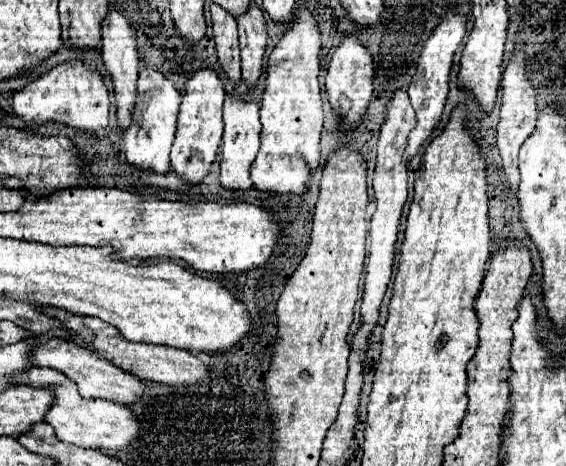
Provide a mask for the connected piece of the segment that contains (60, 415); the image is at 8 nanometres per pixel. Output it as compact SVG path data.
M32 368L32 372L24 372L24 376L20 376L20 384L54 386L56 400L52 408L46 412L44 420L54 428L56 436L62 442L76 444L80 448L122 450L128 444L132 444L140 434L140 420L130 408L116 402L106 402L102 398L90 398L90 400L82 398L78 394L76 384L72 384L72 380L68 380L62 372L56 372L52 368Z

